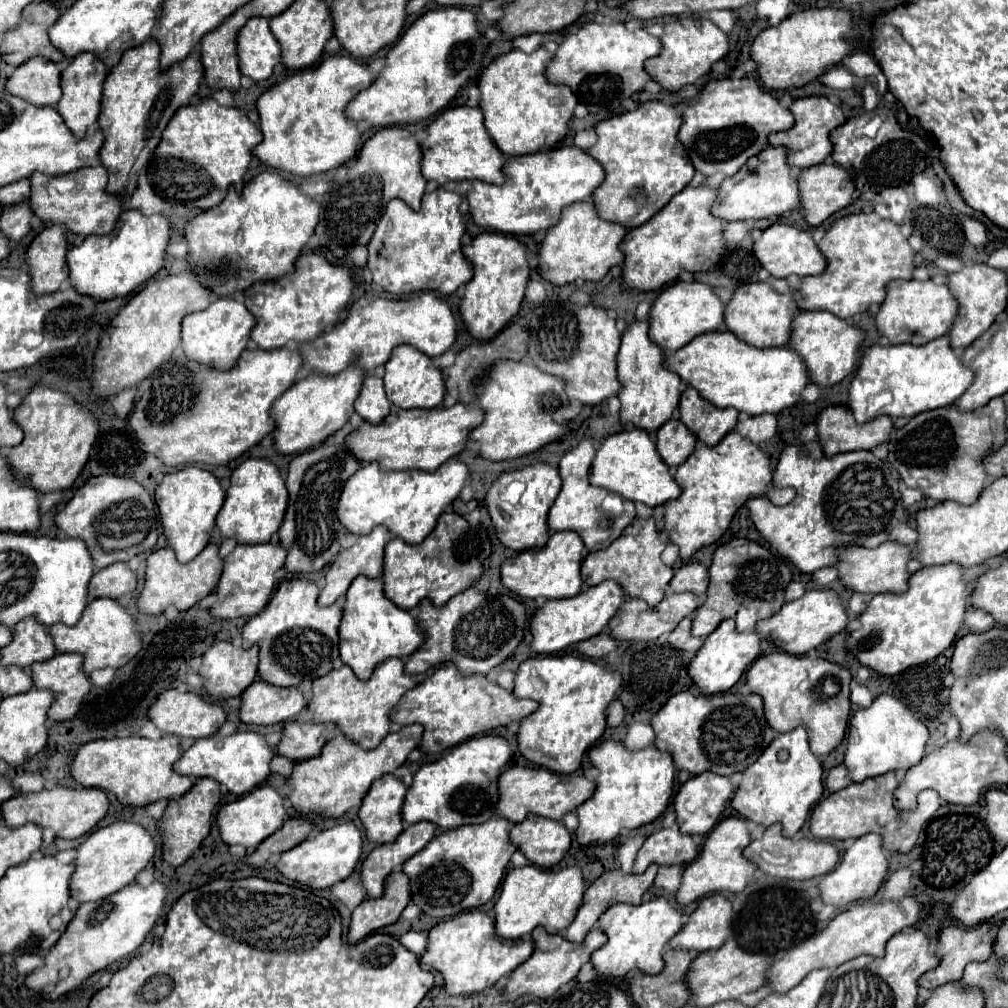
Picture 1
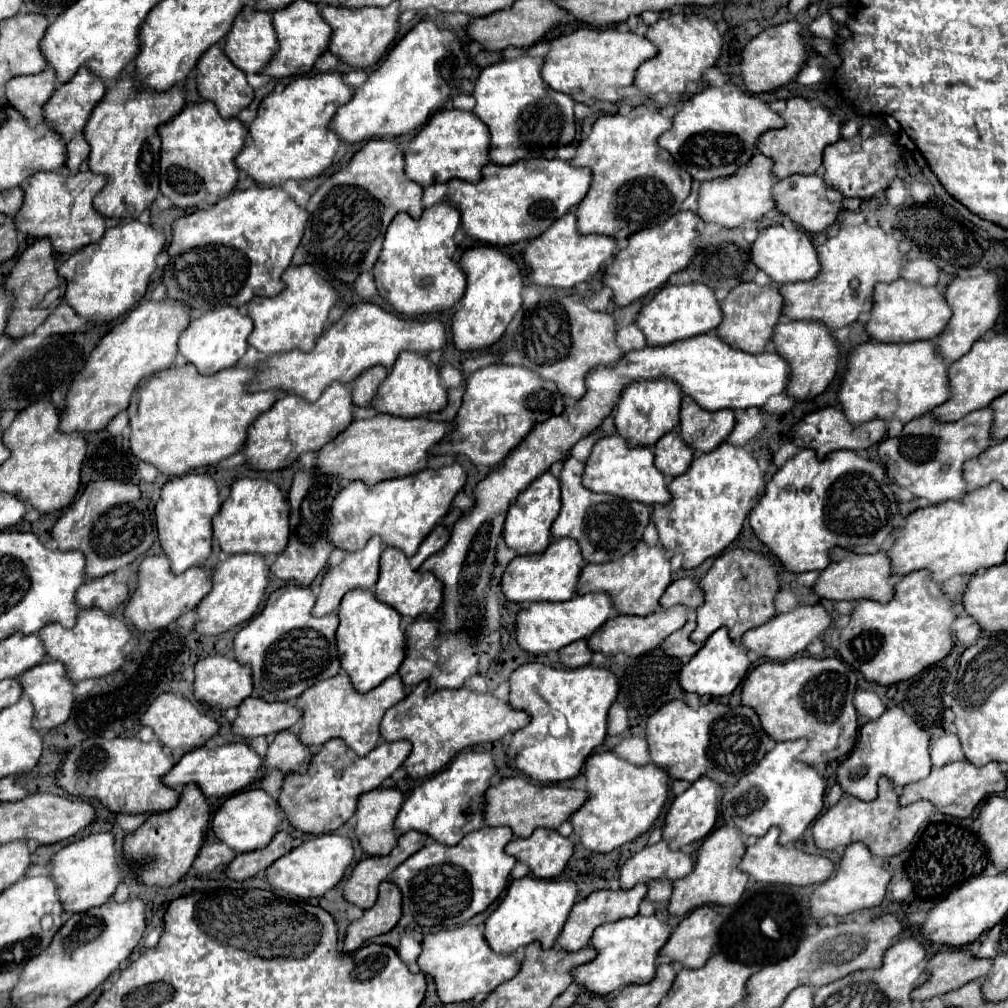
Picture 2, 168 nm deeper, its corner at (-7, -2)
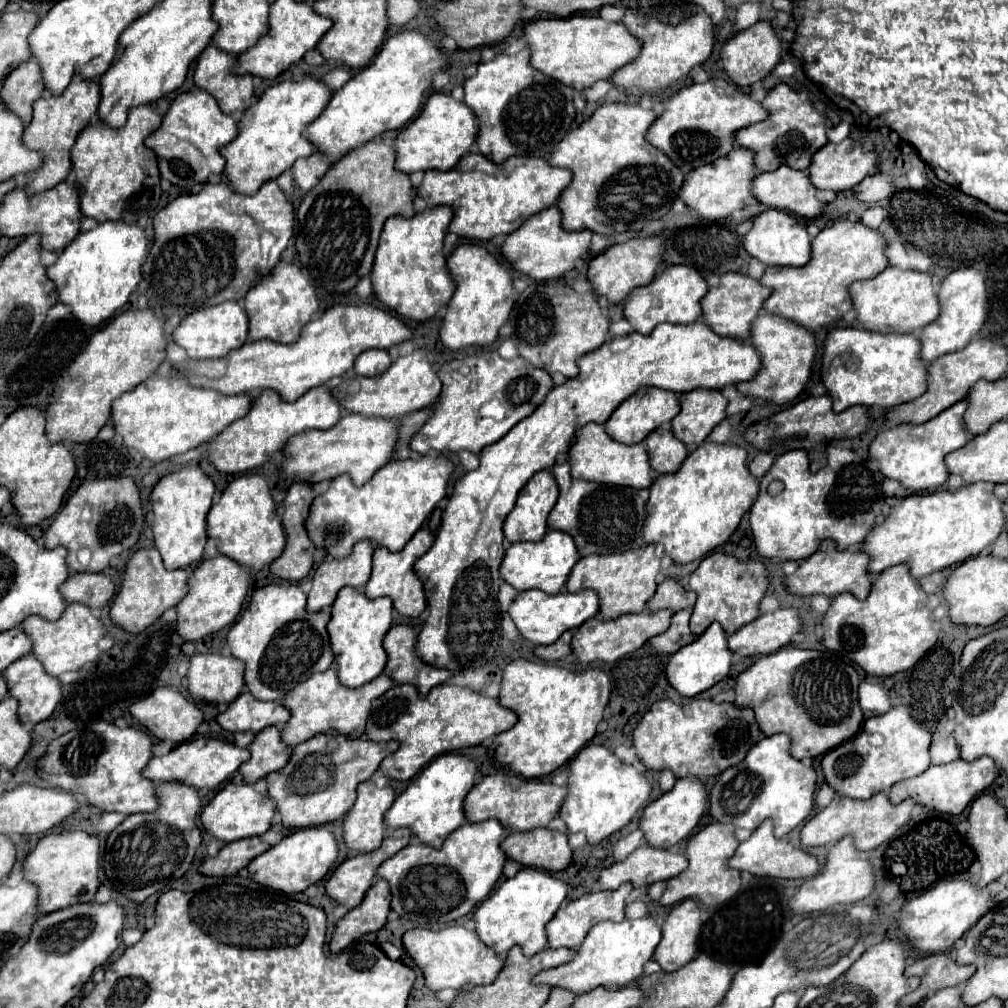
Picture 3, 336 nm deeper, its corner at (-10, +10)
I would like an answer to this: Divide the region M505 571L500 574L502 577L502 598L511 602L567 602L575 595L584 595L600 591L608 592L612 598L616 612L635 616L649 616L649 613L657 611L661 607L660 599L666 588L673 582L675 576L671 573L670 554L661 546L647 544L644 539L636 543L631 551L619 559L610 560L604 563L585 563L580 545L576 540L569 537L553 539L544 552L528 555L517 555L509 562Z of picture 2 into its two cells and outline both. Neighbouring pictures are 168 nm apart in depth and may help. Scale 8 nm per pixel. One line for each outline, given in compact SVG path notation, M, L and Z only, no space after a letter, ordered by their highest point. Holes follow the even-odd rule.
M569 537L553 539L544 552L517 555L509 562L502 577L502 598L511 602L567 602L577 595L578 579L585 566L580 545Z
M644 539L619 559L604 563L585 563L578 579L577 595L608 592L616 612L635 616L649 616L661 607L660 599L675 576L671 573L670 554L661 546L647 544Z

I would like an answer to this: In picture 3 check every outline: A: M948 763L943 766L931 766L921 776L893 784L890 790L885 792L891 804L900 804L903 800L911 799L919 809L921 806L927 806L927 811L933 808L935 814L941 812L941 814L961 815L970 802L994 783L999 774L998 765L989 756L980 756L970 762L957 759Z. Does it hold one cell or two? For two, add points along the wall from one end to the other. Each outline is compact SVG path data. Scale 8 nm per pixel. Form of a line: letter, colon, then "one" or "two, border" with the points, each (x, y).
A: one

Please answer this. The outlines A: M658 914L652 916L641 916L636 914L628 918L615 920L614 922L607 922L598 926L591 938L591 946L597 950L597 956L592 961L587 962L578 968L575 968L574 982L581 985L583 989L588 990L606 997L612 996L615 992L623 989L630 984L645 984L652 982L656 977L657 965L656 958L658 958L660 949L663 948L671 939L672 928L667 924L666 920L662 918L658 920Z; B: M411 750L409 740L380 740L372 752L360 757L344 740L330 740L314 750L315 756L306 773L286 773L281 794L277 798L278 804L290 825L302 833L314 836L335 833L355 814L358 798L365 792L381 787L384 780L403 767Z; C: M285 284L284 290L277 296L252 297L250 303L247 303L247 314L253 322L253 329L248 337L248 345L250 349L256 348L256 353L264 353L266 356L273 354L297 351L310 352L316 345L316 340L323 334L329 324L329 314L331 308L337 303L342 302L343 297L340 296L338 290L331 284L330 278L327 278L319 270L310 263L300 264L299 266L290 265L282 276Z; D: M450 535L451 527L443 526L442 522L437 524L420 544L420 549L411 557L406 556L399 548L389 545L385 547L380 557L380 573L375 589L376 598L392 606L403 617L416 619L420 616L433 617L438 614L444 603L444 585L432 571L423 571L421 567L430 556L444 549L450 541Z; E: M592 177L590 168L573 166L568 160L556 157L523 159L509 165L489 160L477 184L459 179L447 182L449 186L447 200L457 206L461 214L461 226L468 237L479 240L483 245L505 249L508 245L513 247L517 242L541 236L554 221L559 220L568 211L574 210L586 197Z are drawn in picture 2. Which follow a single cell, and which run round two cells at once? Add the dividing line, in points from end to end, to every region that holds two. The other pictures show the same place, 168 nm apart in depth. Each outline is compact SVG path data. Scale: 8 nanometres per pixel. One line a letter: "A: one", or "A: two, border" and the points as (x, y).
A: one
B: one
C: one
D: one
E: one

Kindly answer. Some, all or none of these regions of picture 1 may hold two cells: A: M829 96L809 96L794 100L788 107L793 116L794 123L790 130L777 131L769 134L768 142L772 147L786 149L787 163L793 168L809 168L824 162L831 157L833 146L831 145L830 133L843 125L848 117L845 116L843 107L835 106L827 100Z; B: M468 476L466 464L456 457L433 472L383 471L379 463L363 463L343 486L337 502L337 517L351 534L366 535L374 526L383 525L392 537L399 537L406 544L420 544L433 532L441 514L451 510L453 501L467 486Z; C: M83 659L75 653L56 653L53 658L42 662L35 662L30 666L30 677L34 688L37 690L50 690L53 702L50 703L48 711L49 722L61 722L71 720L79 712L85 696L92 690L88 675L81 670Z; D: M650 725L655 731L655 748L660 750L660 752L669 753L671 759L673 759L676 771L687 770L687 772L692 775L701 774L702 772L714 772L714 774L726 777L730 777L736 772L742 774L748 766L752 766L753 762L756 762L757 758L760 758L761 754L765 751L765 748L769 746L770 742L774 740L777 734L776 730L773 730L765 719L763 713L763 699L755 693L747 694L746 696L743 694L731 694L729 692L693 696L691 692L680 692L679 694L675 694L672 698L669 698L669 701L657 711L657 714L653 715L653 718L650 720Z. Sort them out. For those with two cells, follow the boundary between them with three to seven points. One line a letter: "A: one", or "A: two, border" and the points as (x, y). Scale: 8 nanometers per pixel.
A: one
B: one
C: one
D: one

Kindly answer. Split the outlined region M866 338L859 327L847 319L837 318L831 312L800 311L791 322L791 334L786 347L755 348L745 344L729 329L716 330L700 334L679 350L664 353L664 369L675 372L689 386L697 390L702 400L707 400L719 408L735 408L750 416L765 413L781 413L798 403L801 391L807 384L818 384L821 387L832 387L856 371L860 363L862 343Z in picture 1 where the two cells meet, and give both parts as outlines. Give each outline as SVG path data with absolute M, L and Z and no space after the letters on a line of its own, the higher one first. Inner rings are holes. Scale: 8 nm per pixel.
M800 311L791 322L791 334L786 347L801 356L808 370L810 383L832 387L856 371L865 338L862 329L852 325L847 319L835 317L831 312Z
M729 329L716 330L700 334L693 338L679 350L664 353L664 369L675 372L689 386L697 390L702 400L707 400L719 408L735 408L739 412L746 412L750 416L765 413L781 413L798 403L801 391L809 381L809 373L799 354L789 347L755 348L745 344Z

